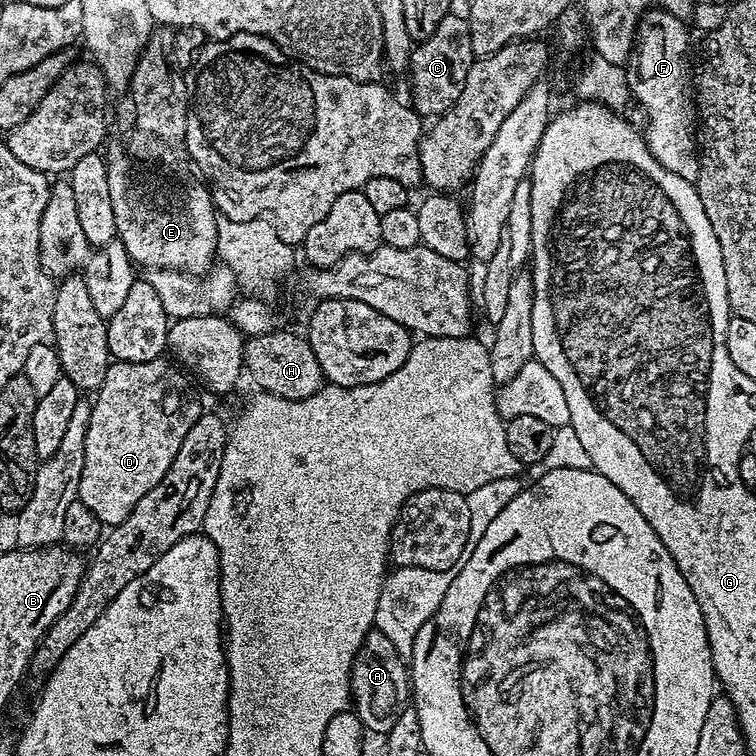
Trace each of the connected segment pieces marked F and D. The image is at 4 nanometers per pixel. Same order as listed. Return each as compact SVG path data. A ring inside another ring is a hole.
M655 6L648 9L640 18L636 30L634 45L634 64L636 72L627 73L631 99L640 103L648 125L642 128L642 135L648 144L650 154L666 170L678 174L678 178L695 181L700 173L700 158L698 155L698 112L694 107L693 97L690 95L690 76L688 80L688 28L685 21L672 12L666 12Z
M165 360L112 362L106 370L106 378L95 389L90 426L86 426L82 478L76 494L98 517L101 525L120 524L131 514L138 501L162 482L166 470L170 470L170 462L174 462L174 454L178 454L178 446L182 446L186 434L190 434L190 426L194 426L202 414L200 400L188 385L189 377L175 363L167 364Z

